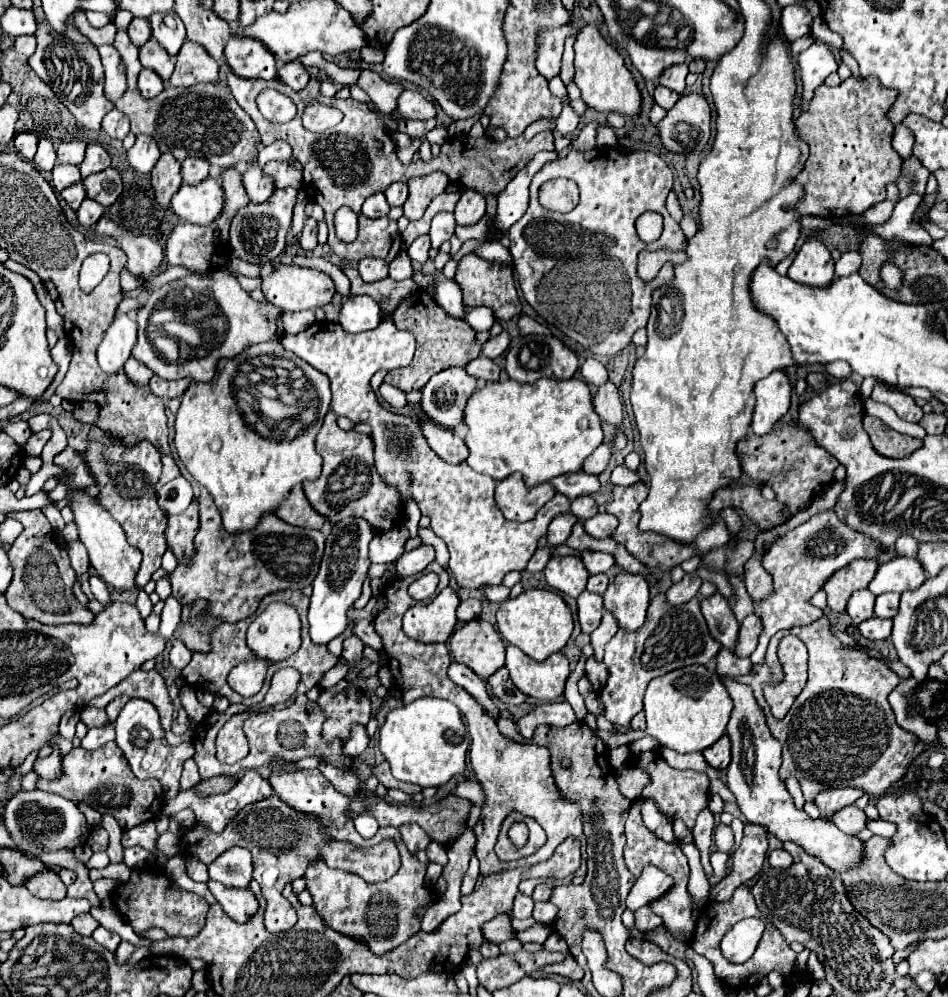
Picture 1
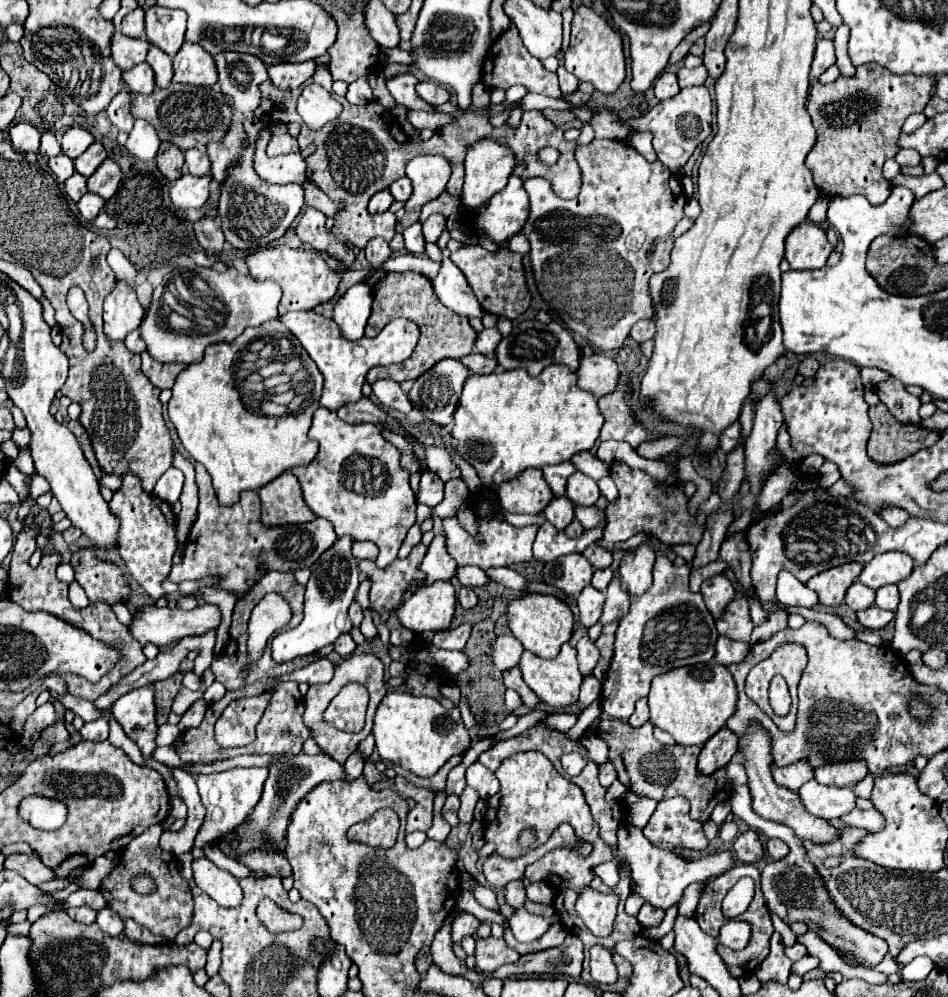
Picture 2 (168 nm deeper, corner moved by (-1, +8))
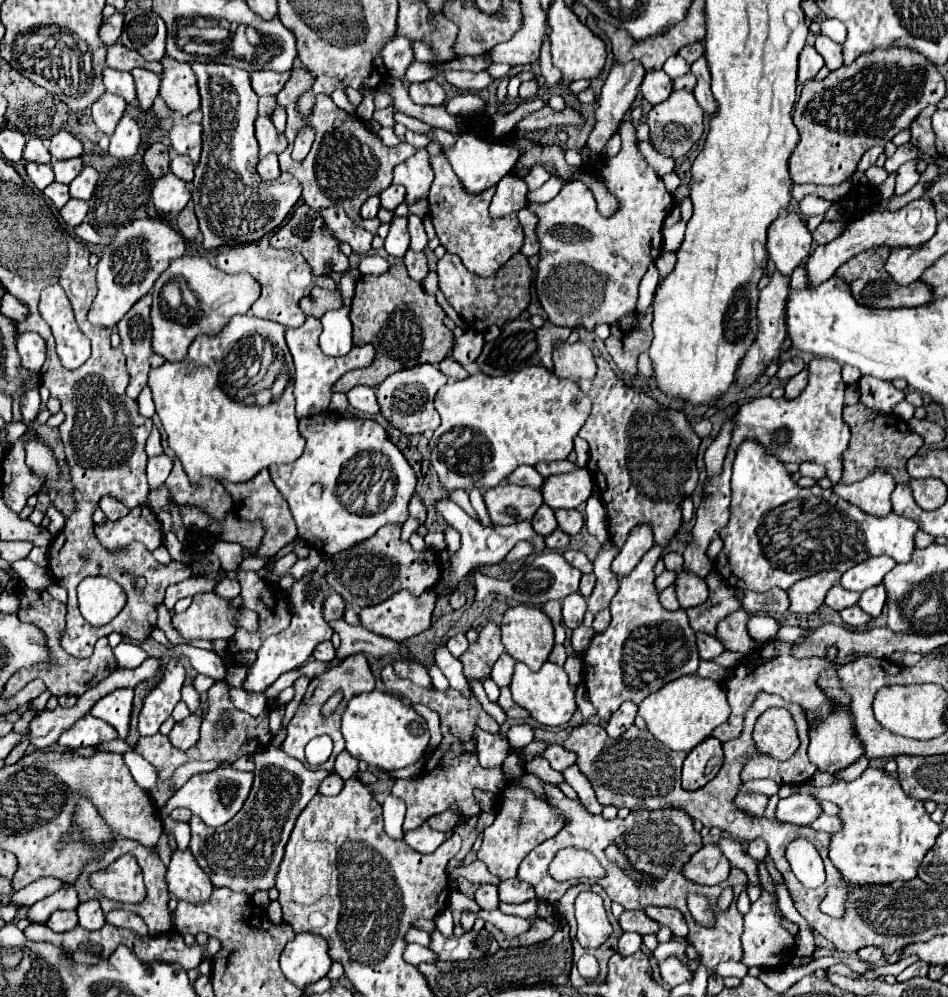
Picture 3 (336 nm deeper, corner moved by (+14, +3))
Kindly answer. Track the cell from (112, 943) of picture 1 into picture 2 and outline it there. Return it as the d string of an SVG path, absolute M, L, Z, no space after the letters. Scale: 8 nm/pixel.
M104 908L104 910L98 912L96 924L108 936L118 936L118 934L122 934L122 928L124 928L124 922L120 920L120 916L114 910L110 910L110 908Z

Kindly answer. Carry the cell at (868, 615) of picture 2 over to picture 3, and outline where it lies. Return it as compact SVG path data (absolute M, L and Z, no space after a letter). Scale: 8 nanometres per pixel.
M847 607L841 611L841 619L851 627L859 627L865 625L871 617L865 611L861 611L861 607Z

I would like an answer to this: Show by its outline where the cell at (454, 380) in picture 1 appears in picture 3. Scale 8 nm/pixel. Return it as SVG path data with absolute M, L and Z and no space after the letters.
M431 363L397 371L389 375L385 381L381 381L381 385L377 387L377 403L379 403L381 415L405 435L425 433L427 429L433 431L439 425L439 413L433 407L433 397L439 391L439 387L445 383L447 383L447 377Z

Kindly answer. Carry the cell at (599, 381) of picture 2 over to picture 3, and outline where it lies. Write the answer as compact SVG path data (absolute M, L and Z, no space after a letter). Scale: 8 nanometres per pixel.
M557 341L553 351L553 361L555 361L553 371L559 377L569 377L579 381L579 379L591 379L597 373L595 357L589 345L583 341L577 341L577 343Z

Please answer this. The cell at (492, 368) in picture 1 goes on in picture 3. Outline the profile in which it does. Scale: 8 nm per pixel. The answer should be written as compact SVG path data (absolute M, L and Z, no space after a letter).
M445 357L445 361L439 363L439 371L445 373L449 379L465 379L465 377L469 377L469 373L453 357Z

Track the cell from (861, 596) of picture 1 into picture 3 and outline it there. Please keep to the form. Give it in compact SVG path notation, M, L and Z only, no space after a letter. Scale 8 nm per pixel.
M833 585L825 597L825 603L835 611L841 611L845 607L853 607L853 605L857 605L857 601L859 601L859 593L847 591L841 585Z

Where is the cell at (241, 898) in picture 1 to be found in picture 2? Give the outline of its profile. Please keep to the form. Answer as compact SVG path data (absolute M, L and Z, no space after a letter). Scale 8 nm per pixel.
M198 858L192 862L194 882L202 892L212 896L220 906L236 906L244 898L244 892L238 884L238 878L232 876L228 870L218 868L208 858Z

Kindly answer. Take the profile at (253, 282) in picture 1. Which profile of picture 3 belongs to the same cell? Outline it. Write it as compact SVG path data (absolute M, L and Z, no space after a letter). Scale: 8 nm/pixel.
M135 219L119 227L109 245L103 247L97 263L99 293L89 311L89 321L99 327L115 327L117 321L133 307L133 303L151 293L153 283L169 267L171 259L177 259L185 253L185 243L187 241L181 233L159 219Z

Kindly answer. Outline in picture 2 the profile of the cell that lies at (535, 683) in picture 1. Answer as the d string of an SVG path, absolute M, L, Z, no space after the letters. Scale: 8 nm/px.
M564 644L560 654L554 660L544 660L538 658L536 654L524 650L520 656L520 672L524 682L536 692L536 696L546 702L548 706L554 708L564 708L568 704L574 704L578 700L578 690L582 684L582 674L578 670L578 662L576 662L576 650L570 644Z

